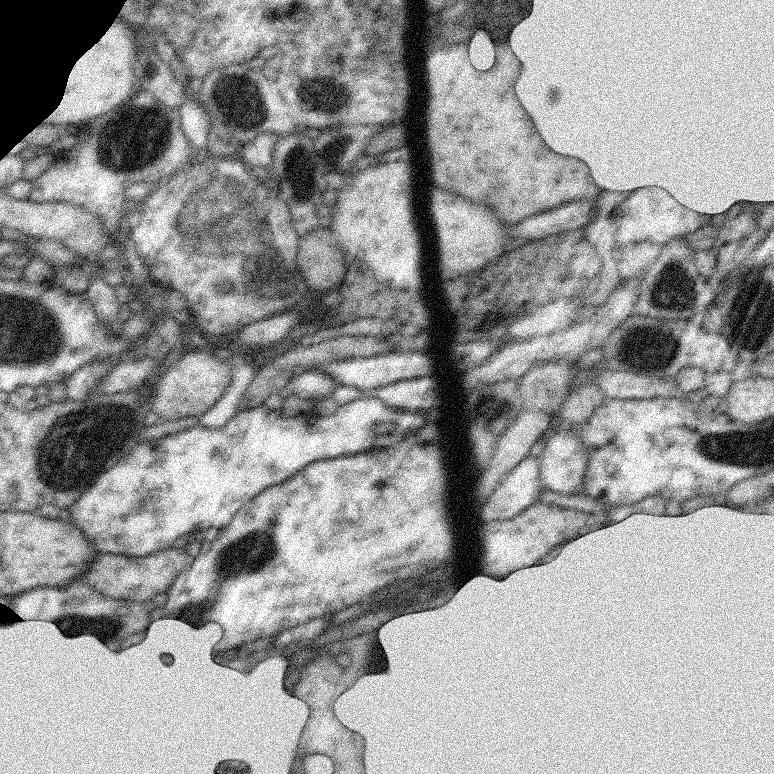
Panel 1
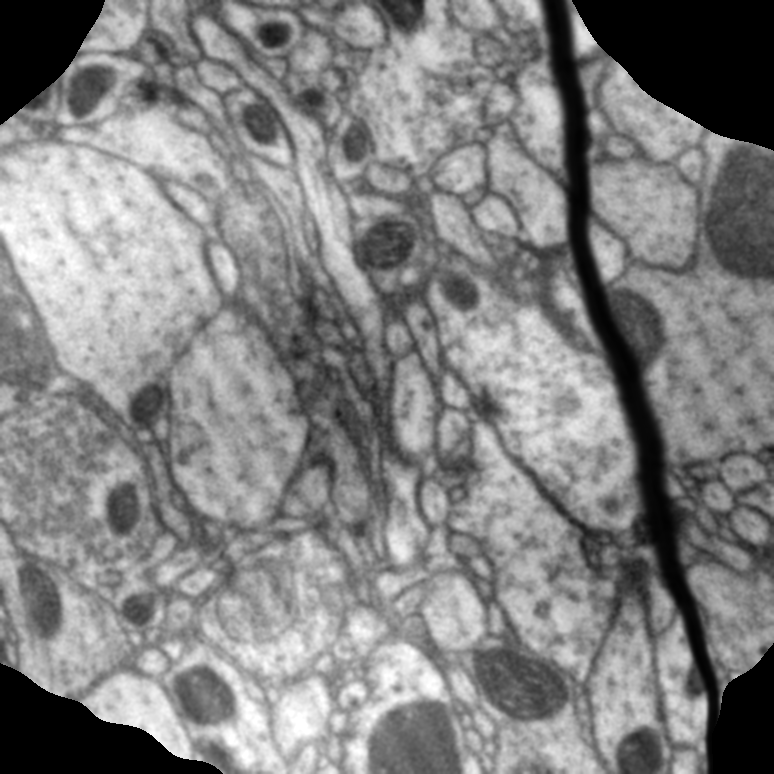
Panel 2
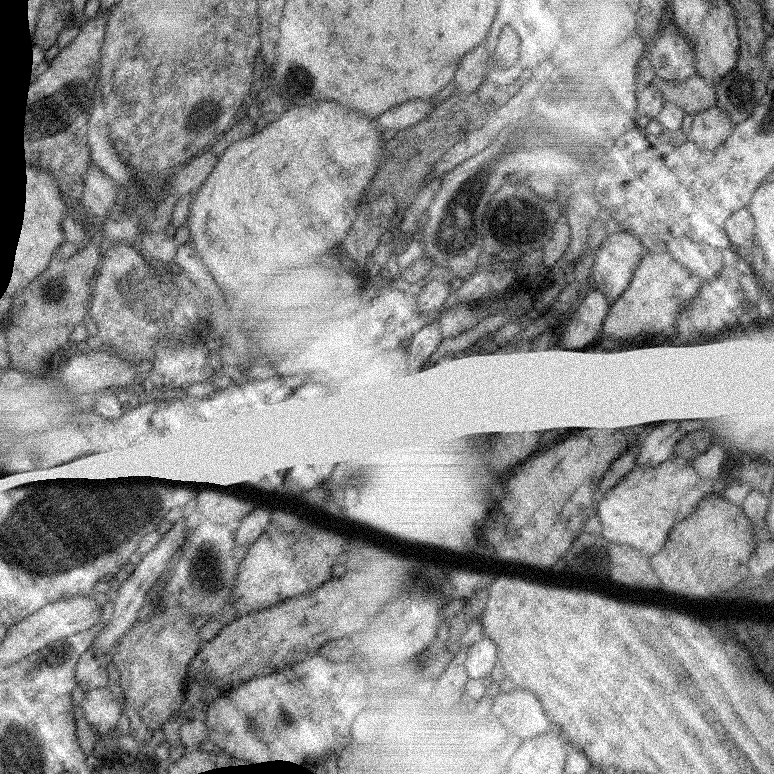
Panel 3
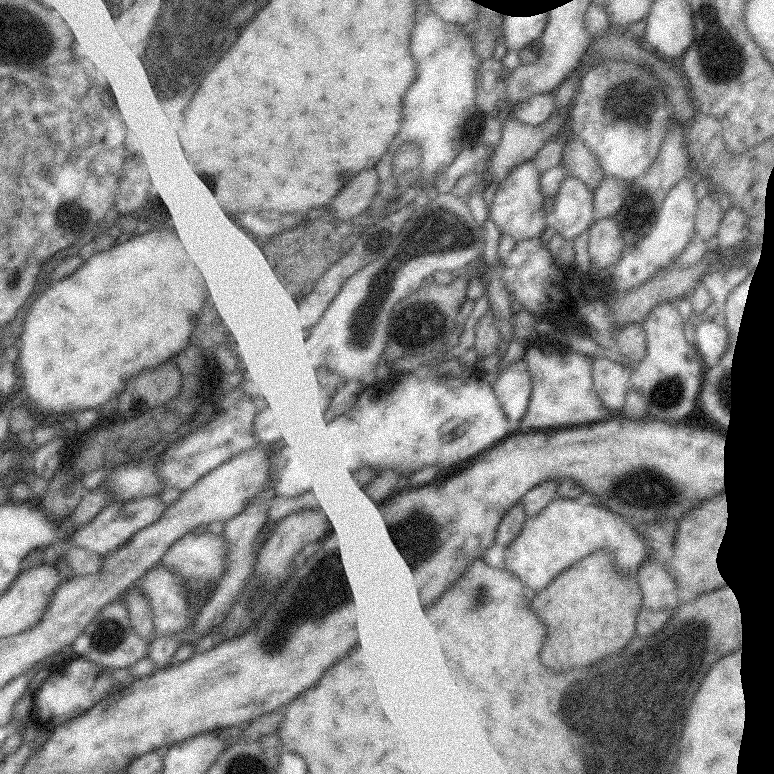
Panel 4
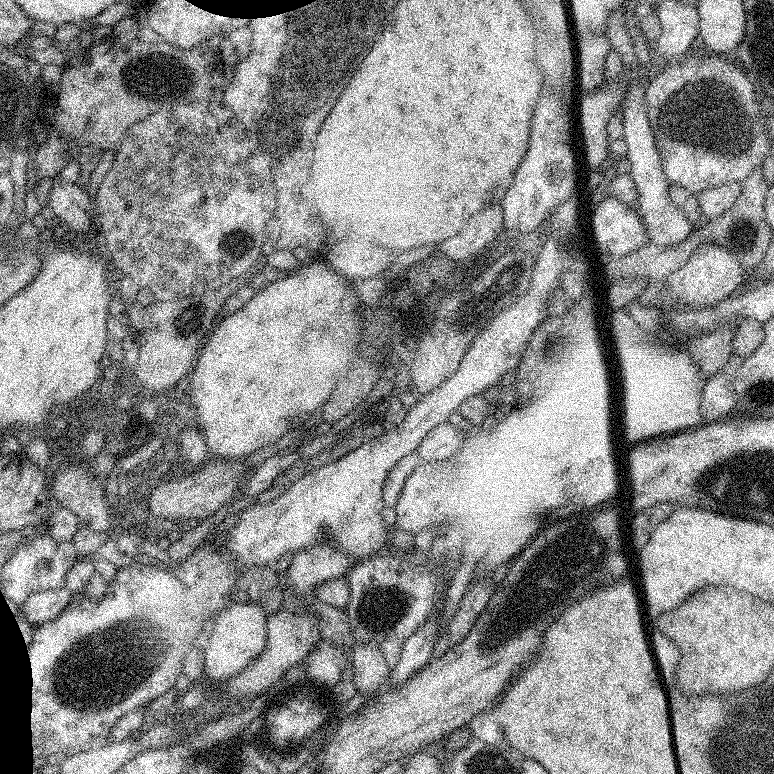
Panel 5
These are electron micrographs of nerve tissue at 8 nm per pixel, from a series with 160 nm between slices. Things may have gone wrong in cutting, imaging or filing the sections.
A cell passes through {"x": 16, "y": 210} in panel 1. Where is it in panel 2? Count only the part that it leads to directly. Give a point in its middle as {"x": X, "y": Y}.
{"x": 300, "y": 718}

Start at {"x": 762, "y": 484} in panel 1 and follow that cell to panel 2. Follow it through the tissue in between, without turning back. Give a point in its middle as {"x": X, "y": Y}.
{"x": 473, "y": 8}

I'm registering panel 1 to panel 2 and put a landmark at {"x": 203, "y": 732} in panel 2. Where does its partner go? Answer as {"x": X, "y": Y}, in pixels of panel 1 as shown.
{"x": 91, "y": 138}

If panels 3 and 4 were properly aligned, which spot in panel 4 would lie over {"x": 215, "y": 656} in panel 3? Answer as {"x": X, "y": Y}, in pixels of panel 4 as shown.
{"x": 26, "y": 768}

